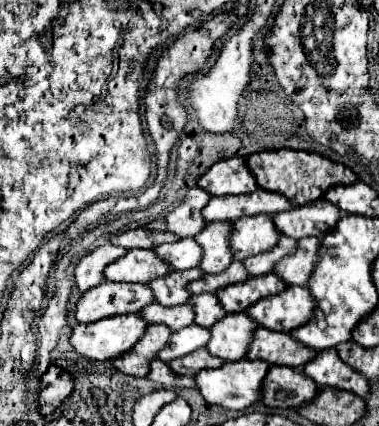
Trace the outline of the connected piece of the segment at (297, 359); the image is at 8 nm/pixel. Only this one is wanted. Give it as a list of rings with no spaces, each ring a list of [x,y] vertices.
[[[259,327],[253,335],[253,343],[249,347],[249,359],[265,359],[269,365],[287,365],[301,369],[309,359],[313,359],[315,349],[301,345],[289,333],[271,331]]]

